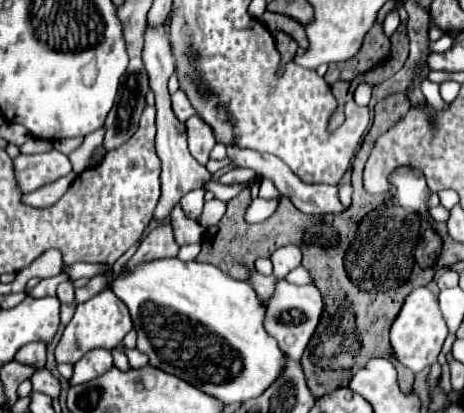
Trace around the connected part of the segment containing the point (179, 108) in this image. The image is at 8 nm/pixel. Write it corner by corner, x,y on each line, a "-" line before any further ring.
182,90
172,94
172,110
180,122
186,122
190,116
196,114
196,110
192,110
192,104
188,102
188,96
184,96

